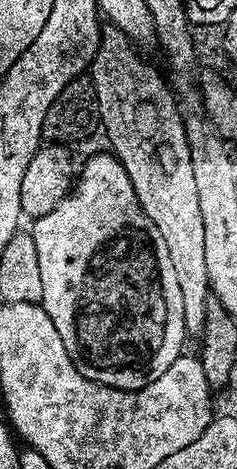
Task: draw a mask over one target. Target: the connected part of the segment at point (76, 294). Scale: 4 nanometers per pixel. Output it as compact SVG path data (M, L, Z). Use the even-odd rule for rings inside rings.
M105 151L90 157L86 166L81 166L73 188L66 197L60 199L60 203L52 211L33 222L32 232L36 243L36 259L40 261L40 280L44 282L44 295L40 302L42 310L56 323L56 332L64 343L64 351L72 359L76 371L88 379L92 379L101 385L107 385L113 389L139 389L148 383L152 383L177 357L183 356L182 344L188 340L188 334L184 327L184 299L180 299L180 283L176 280L176 270L172 268L172 262L168 256L168 246L164 243L160 230L156 223L144 215L144 207L136 199L136 191L132 187L132 179L128 179L128 171L119 163L114 153Z

